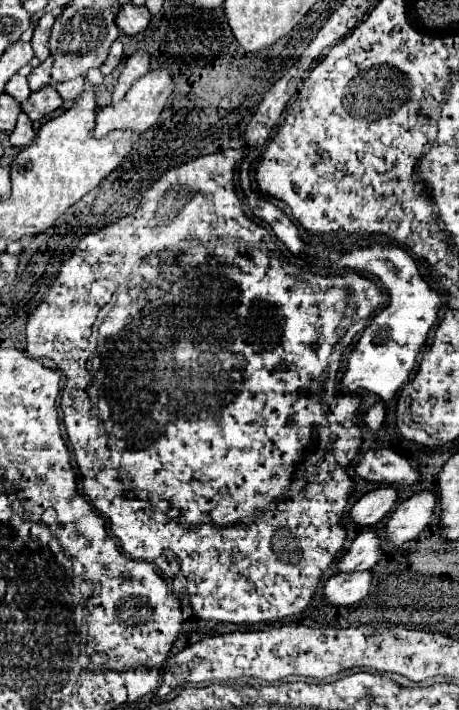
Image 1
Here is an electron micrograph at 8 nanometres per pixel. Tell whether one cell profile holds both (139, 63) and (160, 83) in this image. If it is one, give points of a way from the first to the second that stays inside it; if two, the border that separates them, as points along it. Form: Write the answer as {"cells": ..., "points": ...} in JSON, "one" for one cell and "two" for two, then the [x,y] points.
{"cells":"two","points":[[111,103],[118,103],[125,97],[127,91],[141,77],[147,75],[151,69]]}

